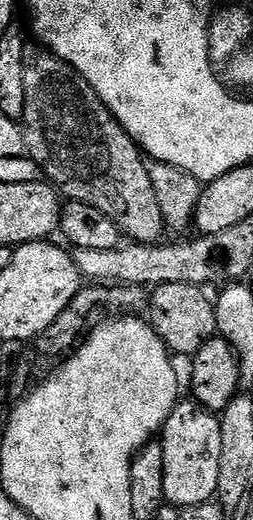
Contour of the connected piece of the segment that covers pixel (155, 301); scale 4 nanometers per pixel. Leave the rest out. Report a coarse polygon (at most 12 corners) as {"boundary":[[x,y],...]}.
{"boundary":[[197,284],[149,293],[148,323],[175,357],[218,336],[214,300]]}

